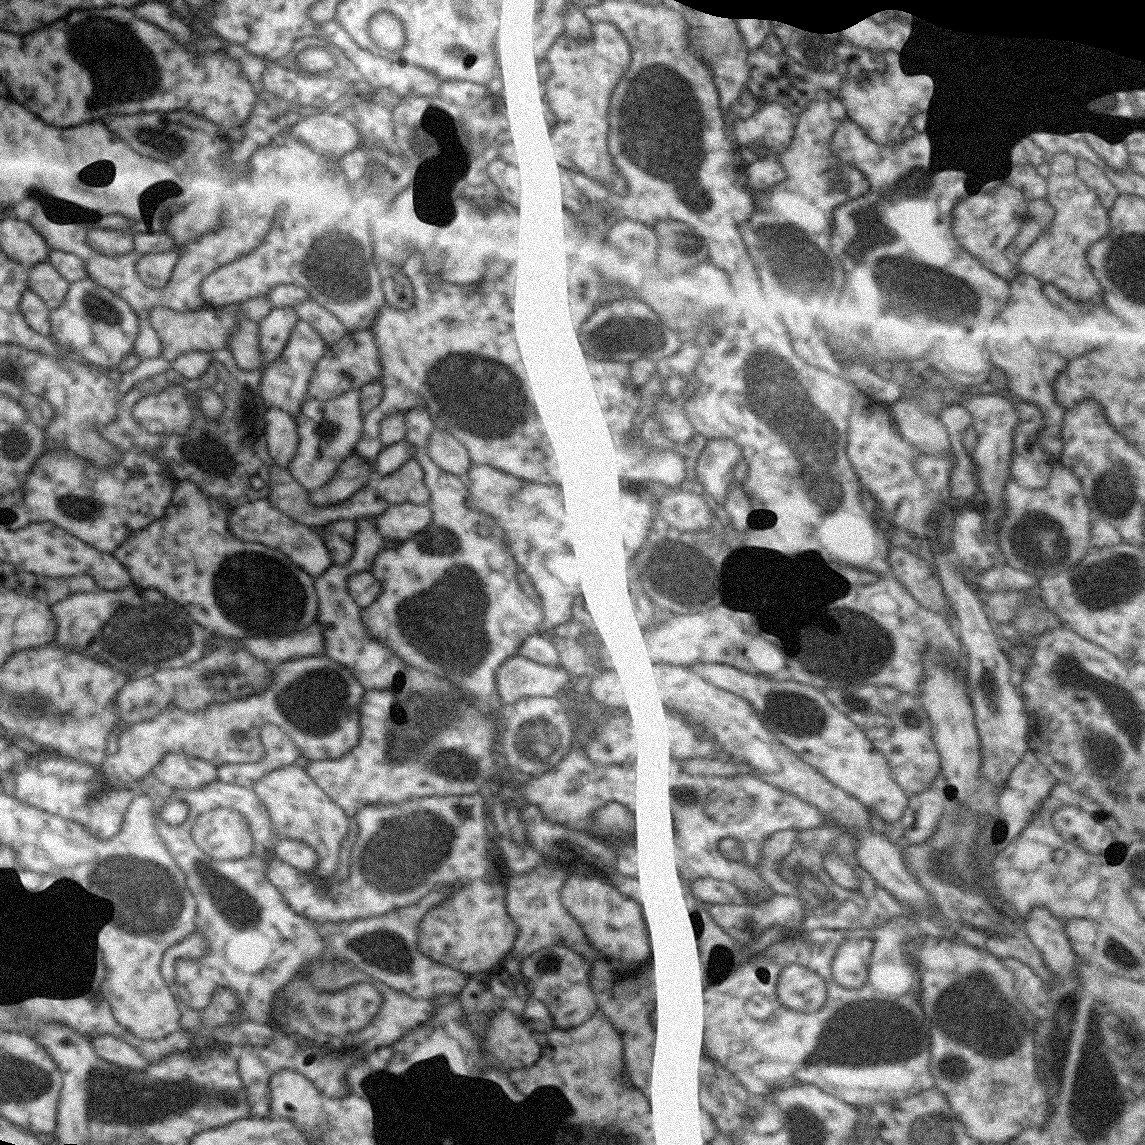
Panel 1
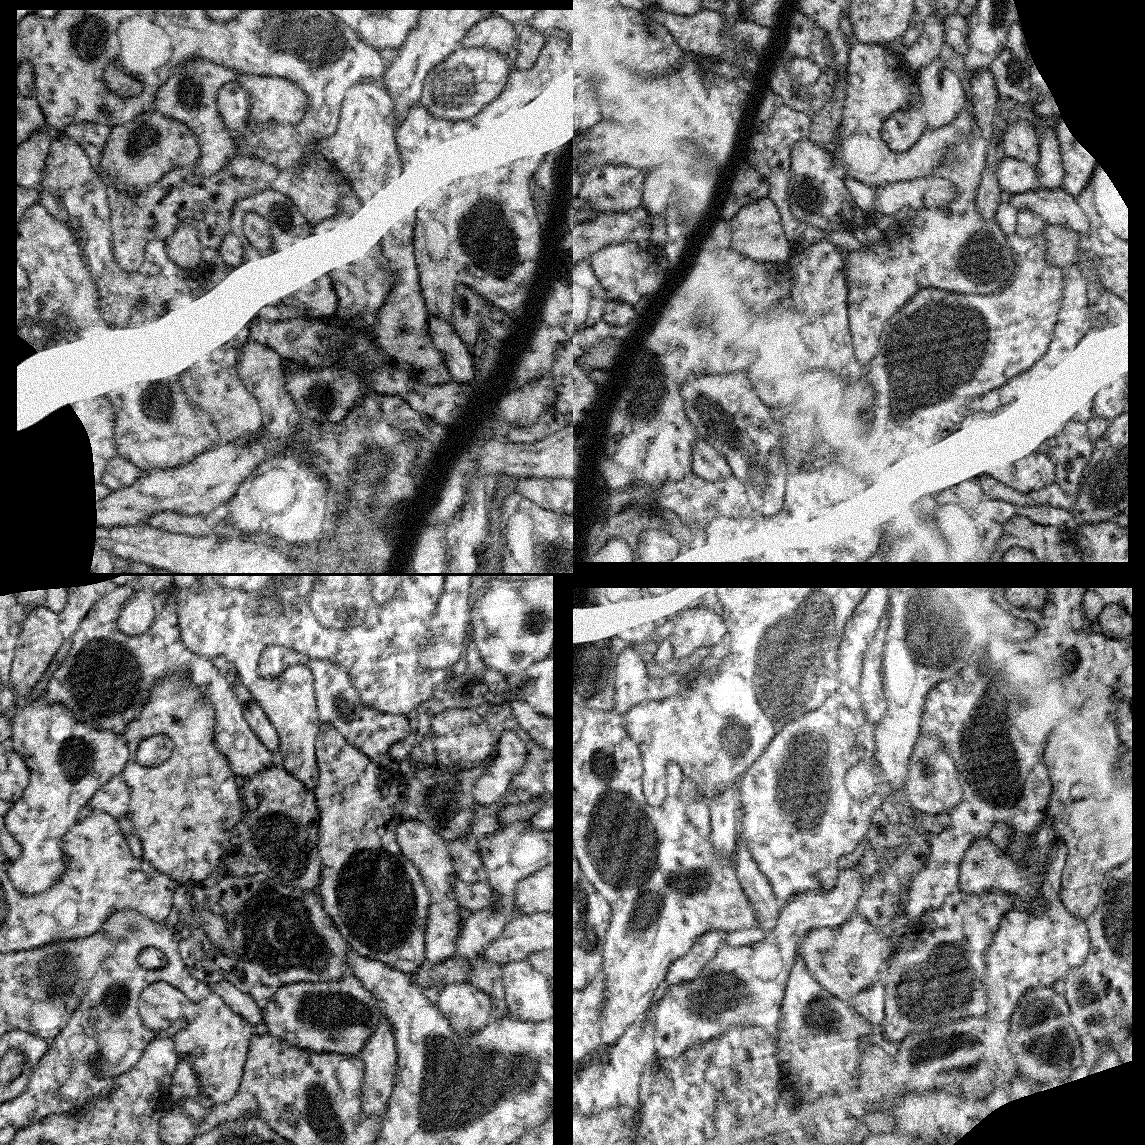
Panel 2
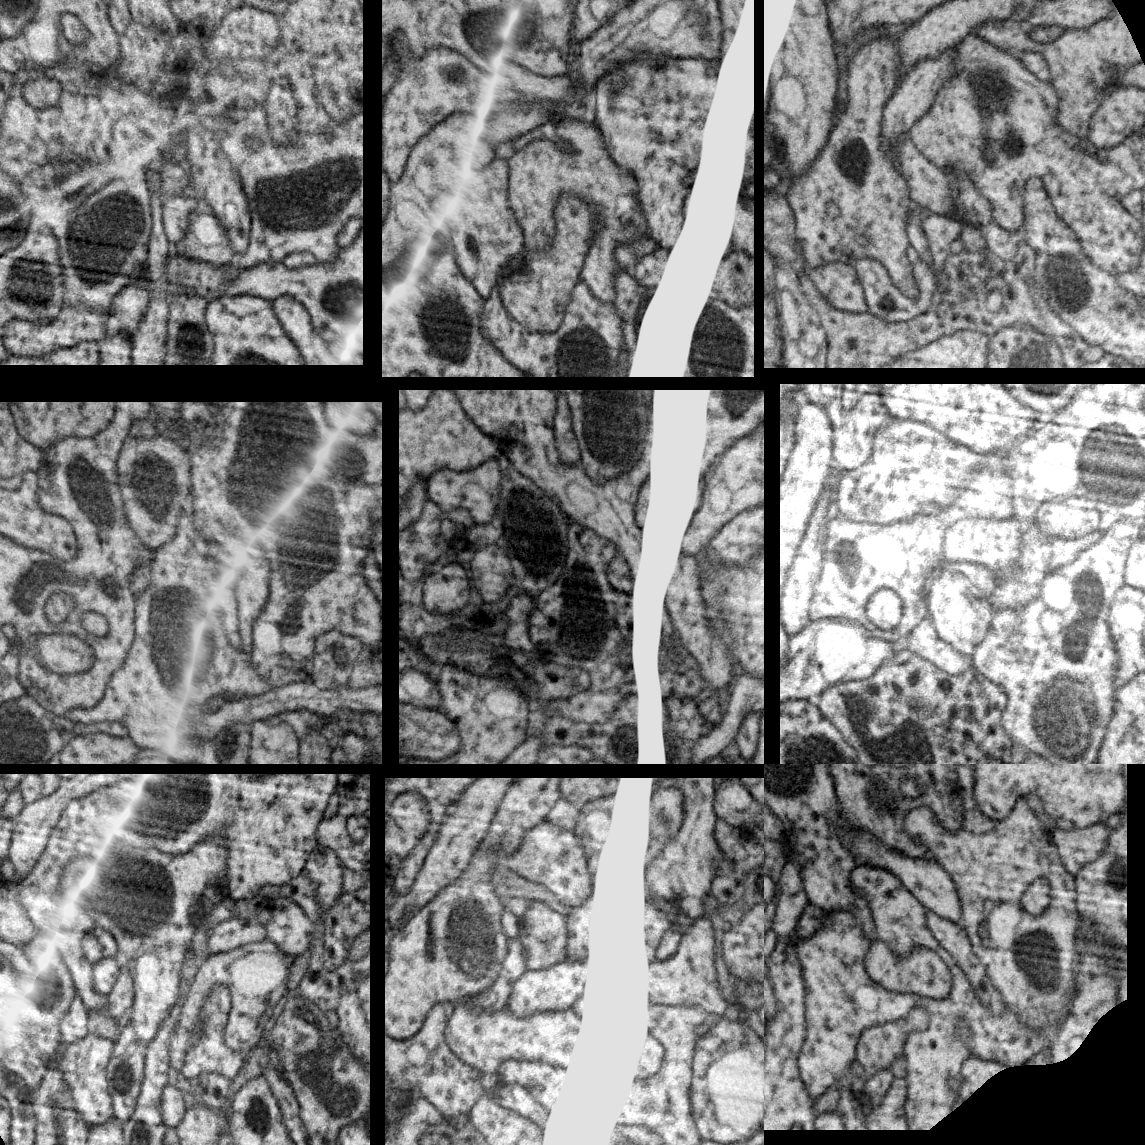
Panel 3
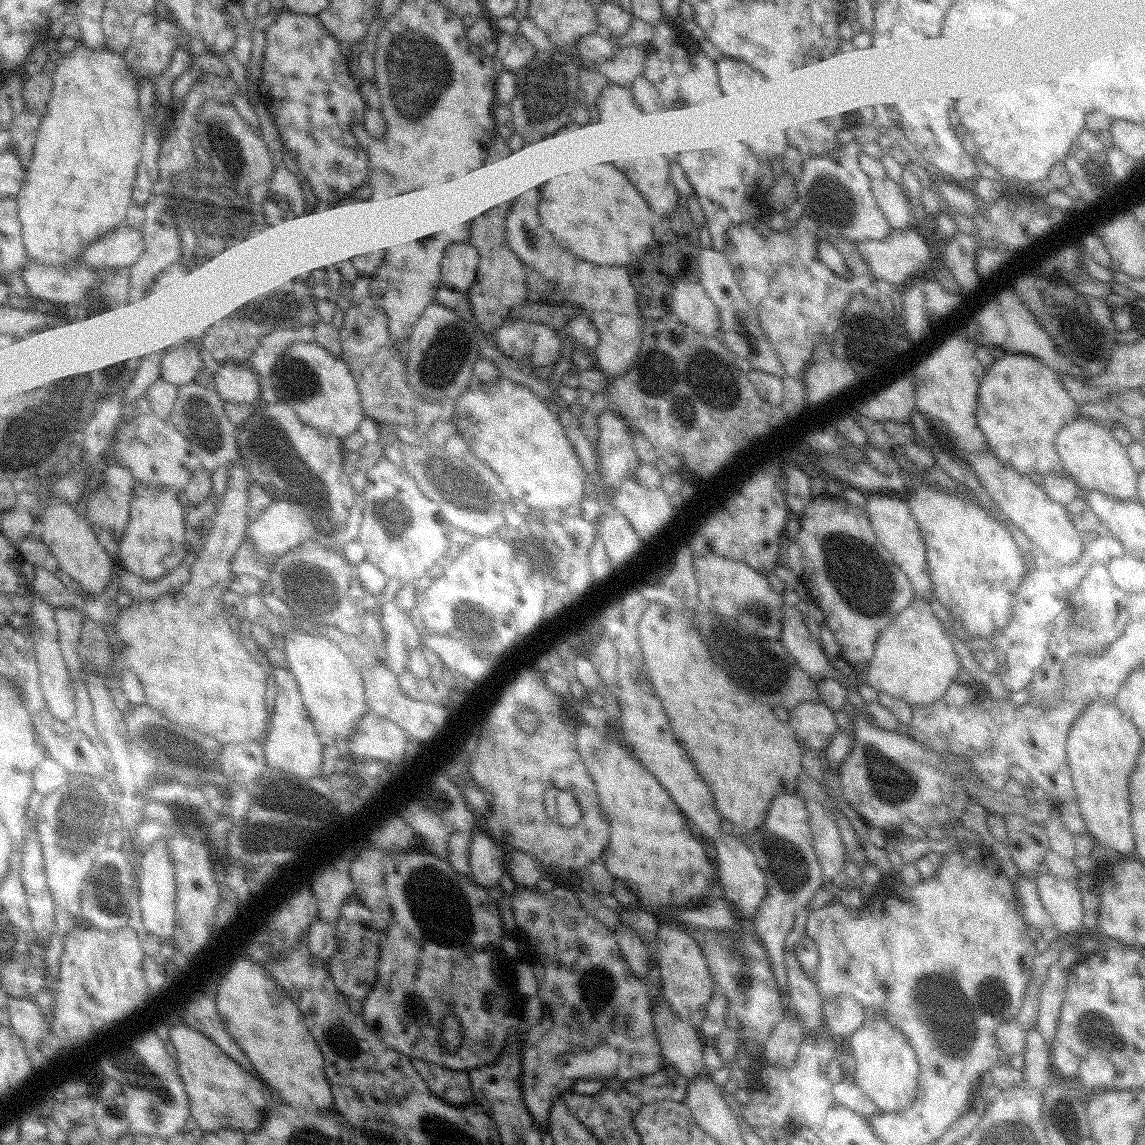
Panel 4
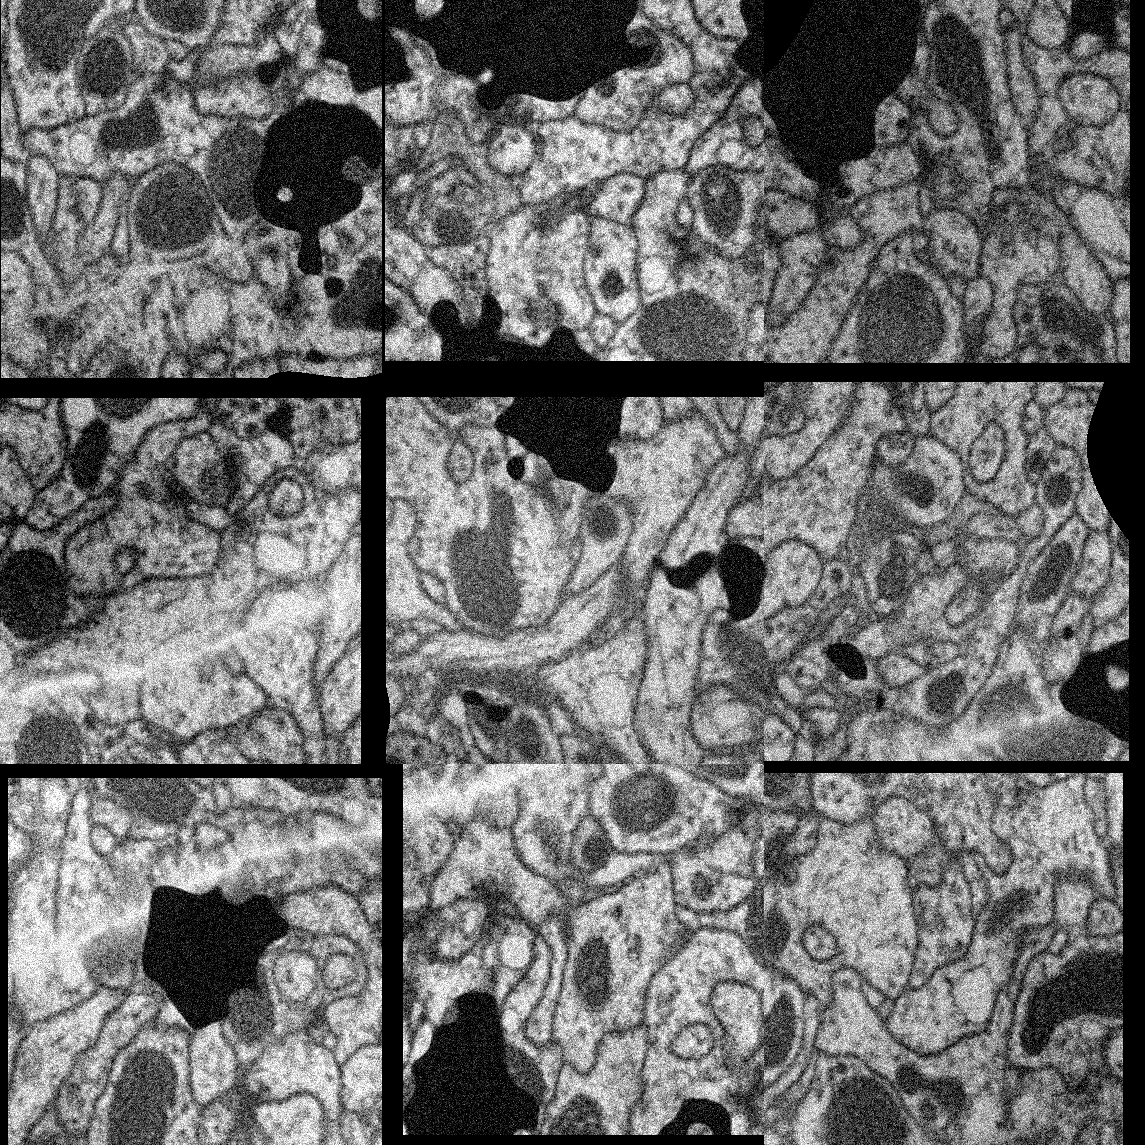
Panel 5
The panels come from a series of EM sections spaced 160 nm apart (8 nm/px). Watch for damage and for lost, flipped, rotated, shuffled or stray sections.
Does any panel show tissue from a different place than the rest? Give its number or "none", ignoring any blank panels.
4

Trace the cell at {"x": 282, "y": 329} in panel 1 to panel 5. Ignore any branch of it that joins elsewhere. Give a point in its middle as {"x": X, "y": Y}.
{"x": 687, "y": 335}

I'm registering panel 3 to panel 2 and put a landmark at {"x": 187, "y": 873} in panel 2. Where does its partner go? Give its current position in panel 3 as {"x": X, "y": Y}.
{"x": 984, "y": 769}

